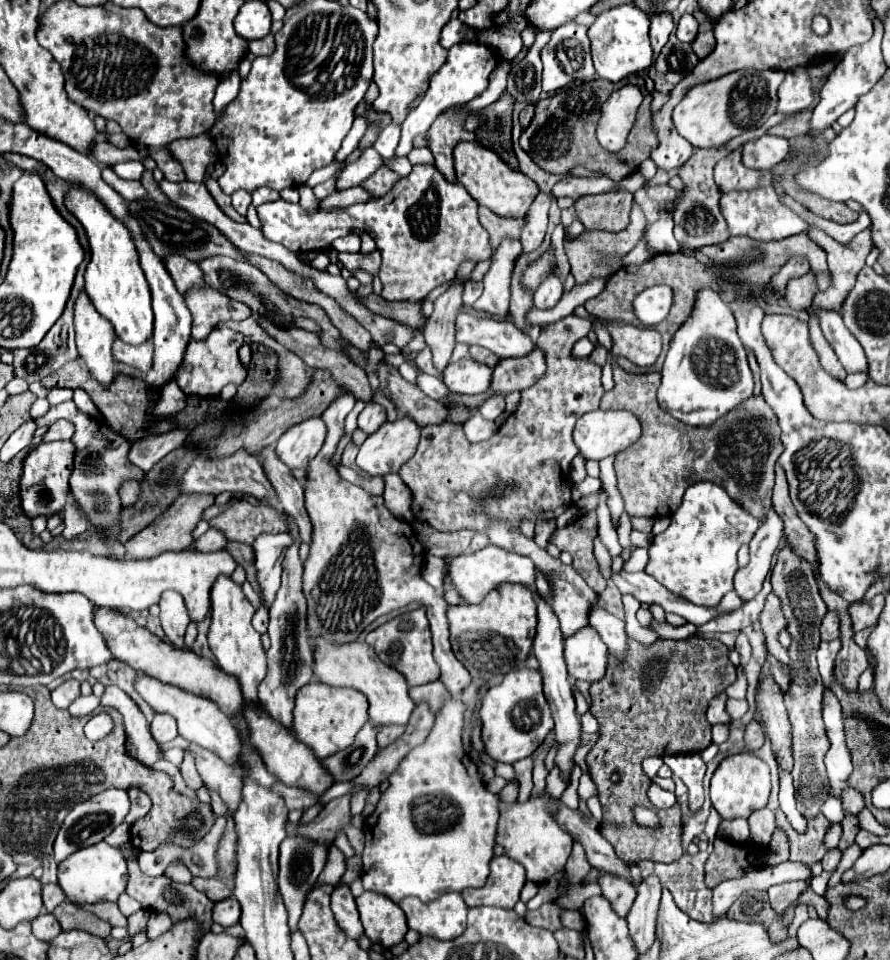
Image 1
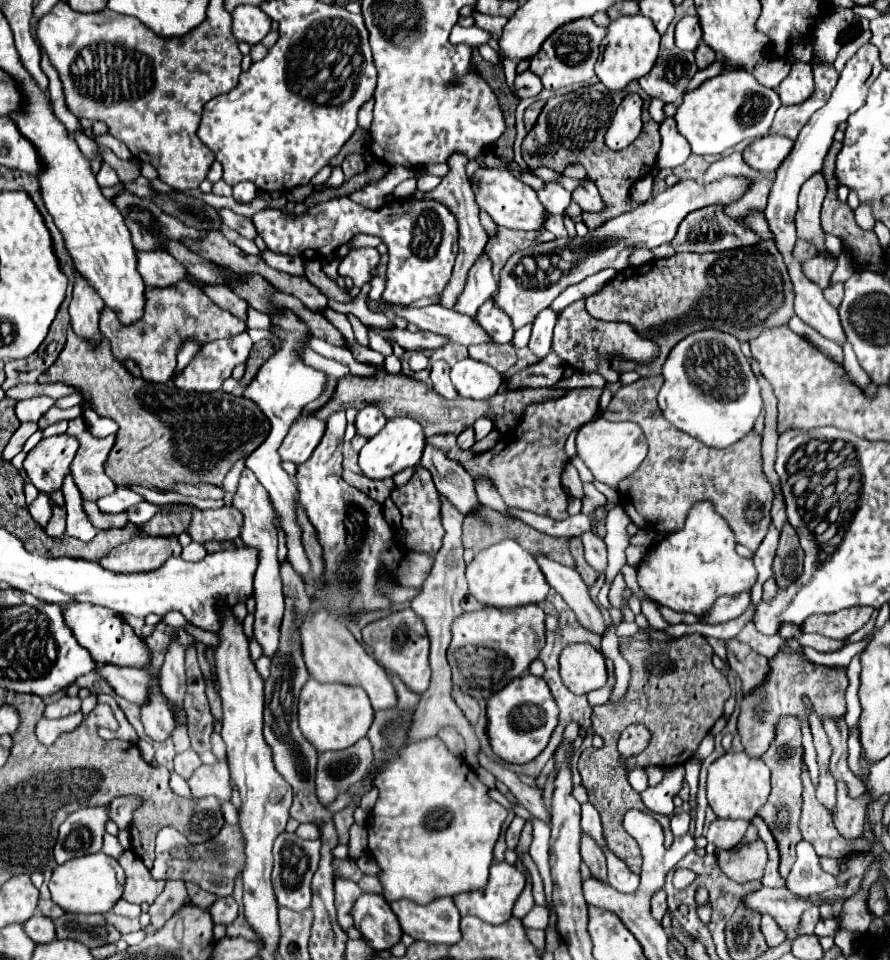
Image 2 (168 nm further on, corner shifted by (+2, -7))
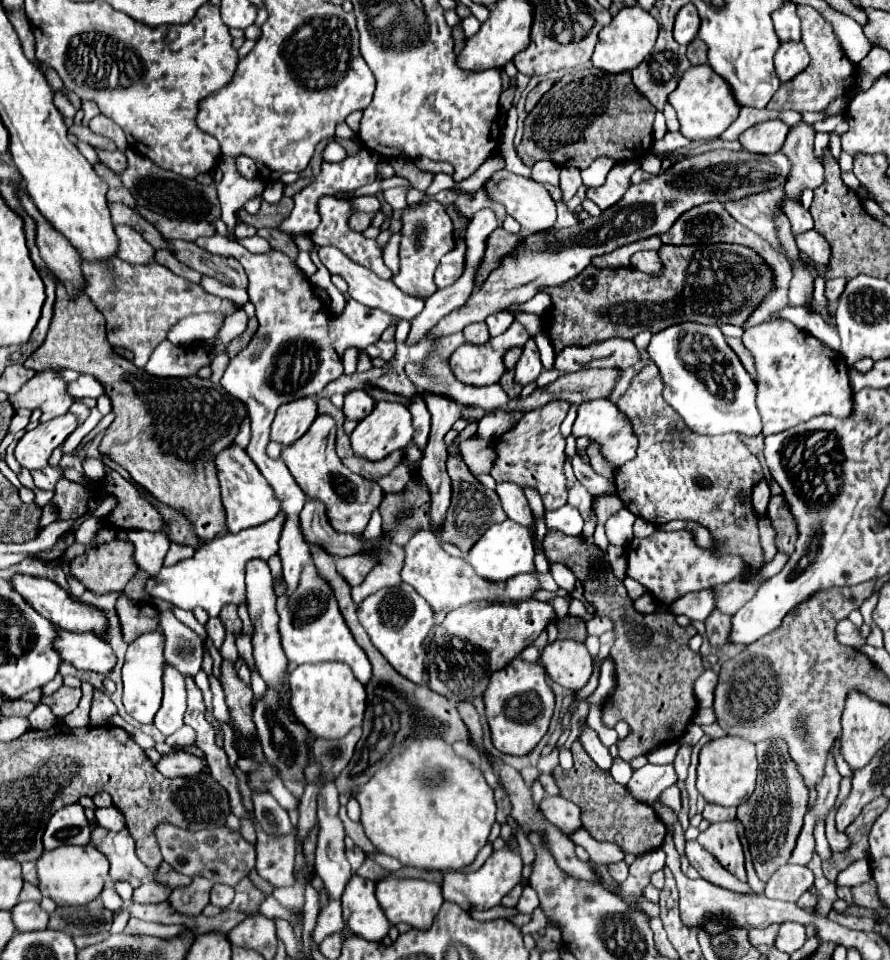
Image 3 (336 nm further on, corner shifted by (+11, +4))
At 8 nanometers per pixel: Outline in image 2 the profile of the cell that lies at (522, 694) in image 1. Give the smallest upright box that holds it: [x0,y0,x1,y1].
[487,672,559,764]

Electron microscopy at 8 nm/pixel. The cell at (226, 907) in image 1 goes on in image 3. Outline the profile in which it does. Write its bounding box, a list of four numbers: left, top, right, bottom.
[210,885,234,909]

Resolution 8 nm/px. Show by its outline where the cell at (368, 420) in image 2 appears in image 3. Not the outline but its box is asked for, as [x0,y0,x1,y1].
[344,389,374,421]

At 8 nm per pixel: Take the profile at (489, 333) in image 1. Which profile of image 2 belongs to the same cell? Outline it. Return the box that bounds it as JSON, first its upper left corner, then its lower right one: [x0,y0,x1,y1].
[389,304,491,346]

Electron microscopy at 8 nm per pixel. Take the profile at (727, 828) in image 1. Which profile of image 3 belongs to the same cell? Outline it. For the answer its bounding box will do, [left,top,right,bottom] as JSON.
[702,803,736,823]

